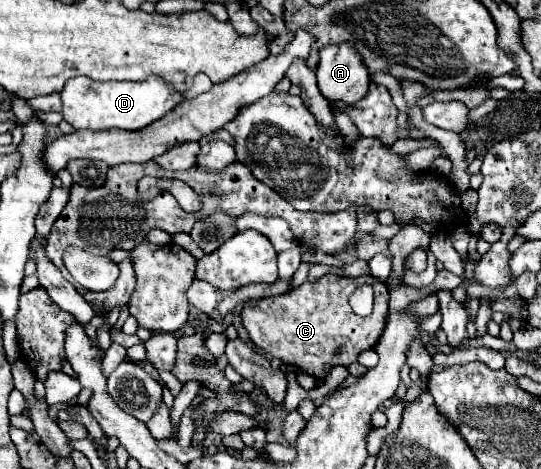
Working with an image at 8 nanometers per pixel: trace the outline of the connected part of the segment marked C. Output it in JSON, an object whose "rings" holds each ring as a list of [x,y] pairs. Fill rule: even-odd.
{"rings":[[[325,275],[313,283],[307,281],[285,295],[247,301],[241,311],[243,325],[259,349],[317,379],[323,379],[333,365],[349,365],[361,351],[375,347],[385,329],[387,315],[389,289],[383,281],[371,275],[355,279]],[[365,283],[369,283],[375,291],[375,307],[369,317],[359,317],[349,307],[349,295]]]}

